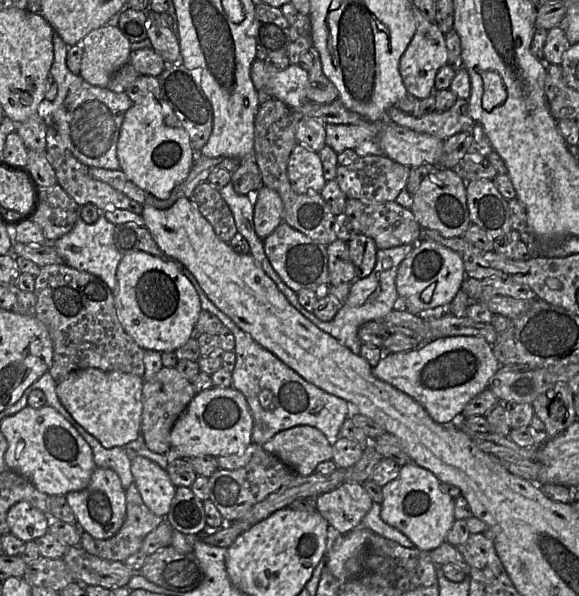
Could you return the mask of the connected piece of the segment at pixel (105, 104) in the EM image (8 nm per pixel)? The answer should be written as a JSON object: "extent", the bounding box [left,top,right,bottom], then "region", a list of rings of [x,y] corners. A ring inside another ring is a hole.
{"extent":[38,35,133,170],"region":[[[59,35],[53,36],[54,59],[50,76],[57,85],[57,96],[53,101],[43,100],[38,115],[54,126],[54,136],[63,147],[88,168],[119,170],[117,143],[126,111],[133,102],[125,92],[113,92],[105,87],[94,86],[80,75],[73,74],[66,65],[69,46]]]}

